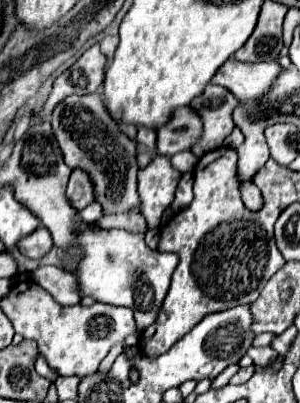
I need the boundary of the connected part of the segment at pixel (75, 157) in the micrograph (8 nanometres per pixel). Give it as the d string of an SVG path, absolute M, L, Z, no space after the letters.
M72 95L52 111L50 121L58 145L64 153L64 163L70 169L82 169L88 173L94 185L94 199L102 205L102 213L116 215L140 211L140 199L136 191L136 141L130 141L118 123L110 119L110 113L106 111L100 95Z

